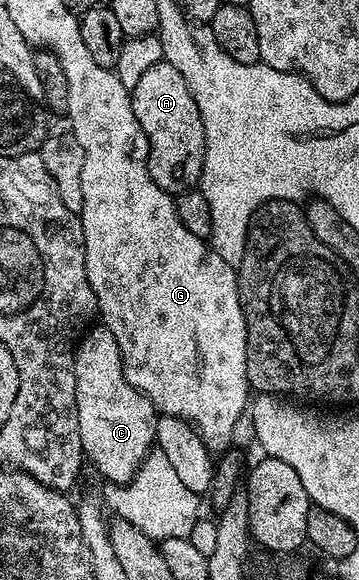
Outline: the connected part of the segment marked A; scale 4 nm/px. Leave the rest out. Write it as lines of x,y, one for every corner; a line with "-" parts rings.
168,61
154,63
148,71
143,72
142,79
138,79
131,86
132,106
134,115
142,127
148,140
148,170
150,179
158,183
168,193
173,195
185,193
187,189
195,189
200,184
202,163
204,162
204,128
202,115
198,111
198,103
194,103
194,95
190,95
190,87
182,74

